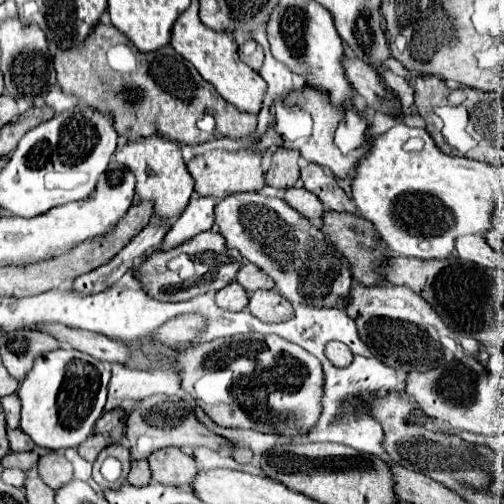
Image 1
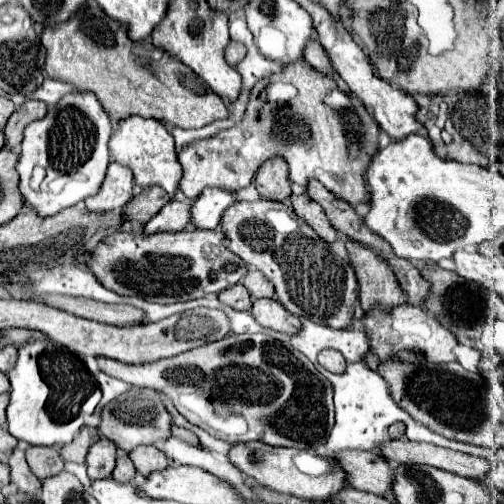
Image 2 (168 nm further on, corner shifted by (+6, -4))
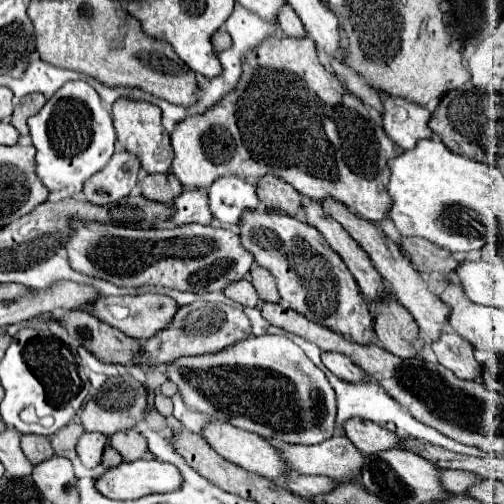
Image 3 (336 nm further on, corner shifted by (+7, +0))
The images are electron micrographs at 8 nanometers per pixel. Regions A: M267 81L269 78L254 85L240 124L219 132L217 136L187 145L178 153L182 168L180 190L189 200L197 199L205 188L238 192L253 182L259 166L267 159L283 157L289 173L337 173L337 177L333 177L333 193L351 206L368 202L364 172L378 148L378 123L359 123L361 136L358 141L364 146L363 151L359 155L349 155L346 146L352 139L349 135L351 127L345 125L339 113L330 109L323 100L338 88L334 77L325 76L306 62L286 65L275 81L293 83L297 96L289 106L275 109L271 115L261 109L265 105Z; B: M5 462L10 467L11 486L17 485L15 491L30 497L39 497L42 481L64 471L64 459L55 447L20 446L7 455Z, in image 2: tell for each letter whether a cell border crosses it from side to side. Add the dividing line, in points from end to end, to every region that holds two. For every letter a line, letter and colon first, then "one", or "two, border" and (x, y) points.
A: one
B: two, border (25, 448), (25, 460), (28, 467), (41, 482)

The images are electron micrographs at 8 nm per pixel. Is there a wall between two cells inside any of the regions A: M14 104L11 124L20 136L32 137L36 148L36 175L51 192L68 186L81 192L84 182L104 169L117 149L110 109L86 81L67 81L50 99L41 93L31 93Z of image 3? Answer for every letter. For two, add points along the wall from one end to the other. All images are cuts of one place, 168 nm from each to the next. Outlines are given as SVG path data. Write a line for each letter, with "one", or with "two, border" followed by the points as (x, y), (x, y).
A: two, border (47, 99), (26, 121), (29, 133)

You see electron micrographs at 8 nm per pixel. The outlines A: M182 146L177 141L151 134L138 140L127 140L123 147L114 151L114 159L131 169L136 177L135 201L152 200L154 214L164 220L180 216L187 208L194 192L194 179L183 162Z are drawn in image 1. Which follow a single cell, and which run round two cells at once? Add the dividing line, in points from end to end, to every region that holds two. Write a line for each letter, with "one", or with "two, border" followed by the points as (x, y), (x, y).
A: one

